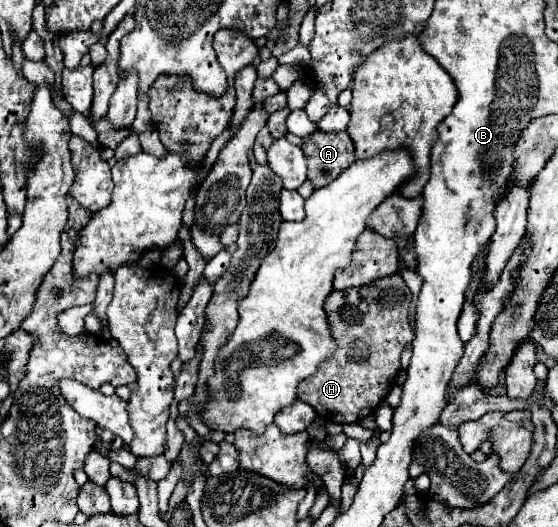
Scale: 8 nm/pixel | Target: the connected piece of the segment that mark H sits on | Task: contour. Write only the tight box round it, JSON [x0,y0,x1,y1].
[298,274,414,424]

